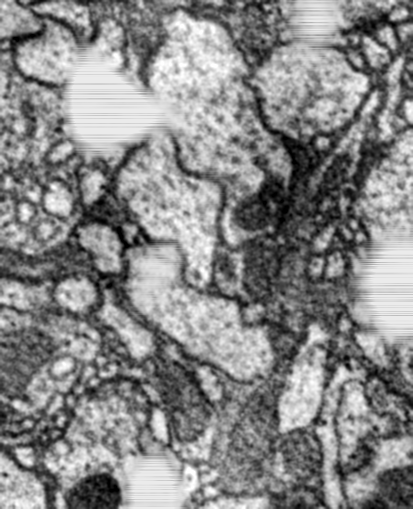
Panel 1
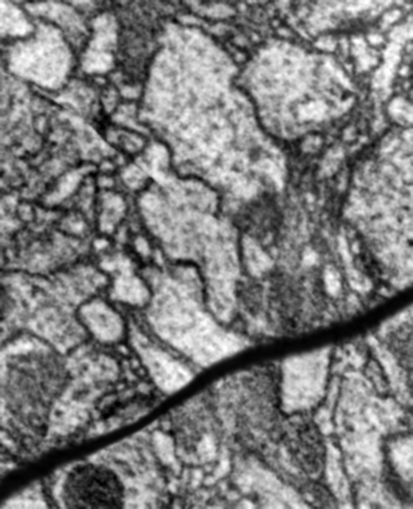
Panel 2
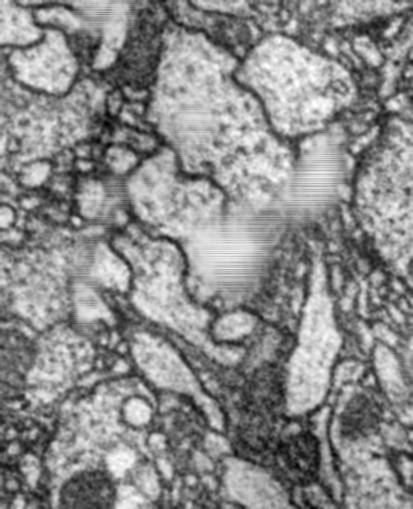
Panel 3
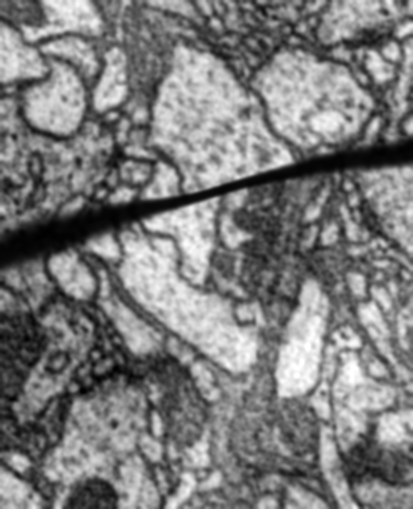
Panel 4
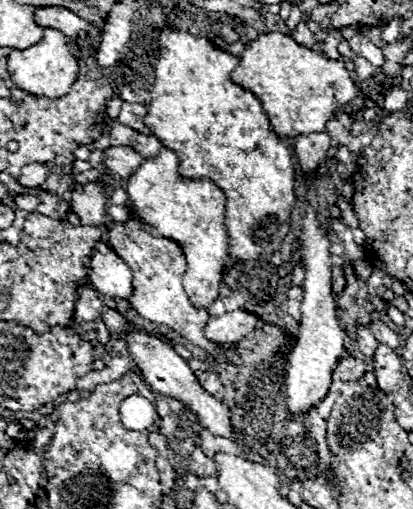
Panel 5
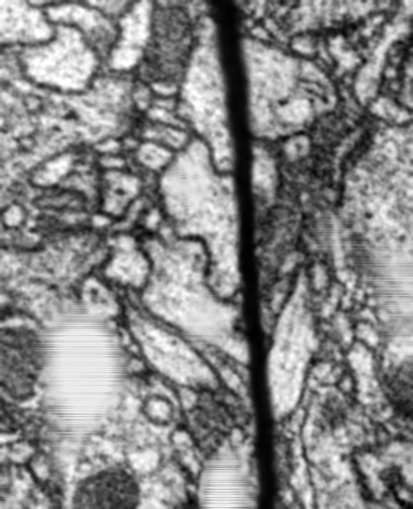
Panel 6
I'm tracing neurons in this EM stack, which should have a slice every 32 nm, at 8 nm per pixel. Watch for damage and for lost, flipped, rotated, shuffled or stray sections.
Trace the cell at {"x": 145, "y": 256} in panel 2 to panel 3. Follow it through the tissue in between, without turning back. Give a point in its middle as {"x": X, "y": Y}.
{"x": 120, "y": 219}

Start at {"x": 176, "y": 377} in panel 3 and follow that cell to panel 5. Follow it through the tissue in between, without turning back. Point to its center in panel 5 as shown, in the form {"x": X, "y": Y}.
{"x": 165, "y": 371}

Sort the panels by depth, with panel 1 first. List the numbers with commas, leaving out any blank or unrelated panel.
1, 4, 2, 6, 3, 5

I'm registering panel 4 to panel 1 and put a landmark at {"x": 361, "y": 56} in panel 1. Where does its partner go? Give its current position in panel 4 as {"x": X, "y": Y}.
{"x": 367, "y": 71}

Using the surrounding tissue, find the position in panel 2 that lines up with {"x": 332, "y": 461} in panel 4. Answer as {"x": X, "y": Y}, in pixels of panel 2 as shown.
{"x": 340, "y": 481}

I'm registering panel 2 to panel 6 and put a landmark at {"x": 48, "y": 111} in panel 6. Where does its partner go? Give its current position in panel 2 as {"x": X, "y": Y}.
{"x": 53, "y": 130}

